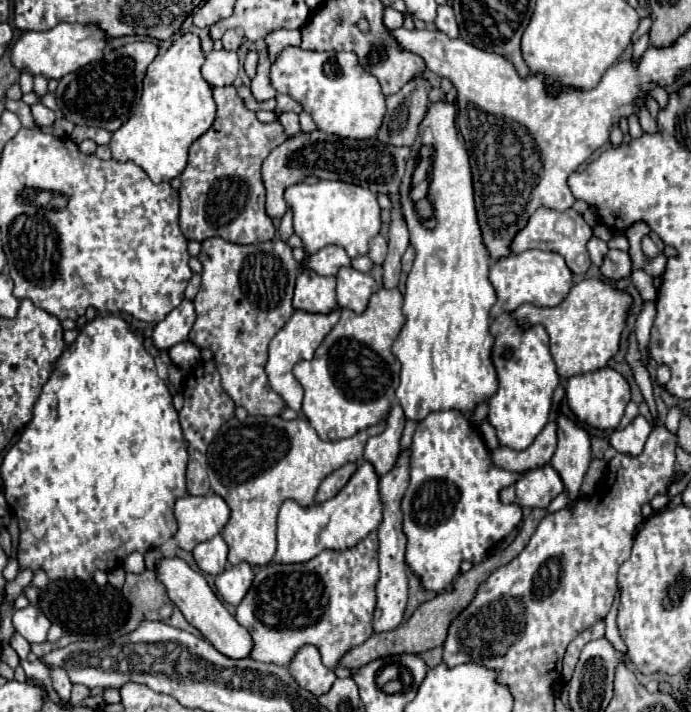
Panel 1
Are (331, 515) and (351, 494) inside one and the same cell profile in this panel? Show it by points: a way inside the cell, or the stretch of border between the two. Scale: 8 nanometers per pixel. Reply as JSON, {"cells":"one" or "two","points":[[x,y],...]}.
{"cells":"one","points":[[342,504]]}

